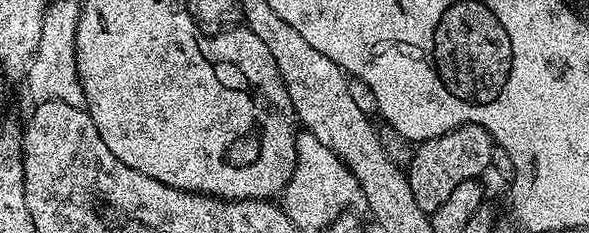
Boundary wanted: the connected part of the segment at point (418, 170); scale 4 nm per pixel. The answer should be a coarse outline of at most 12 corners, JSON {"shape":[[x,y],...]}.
{"shape":[[458,125],[414,146],[407,182],[437,211],[461,183],[492,168],[495,141]]}

